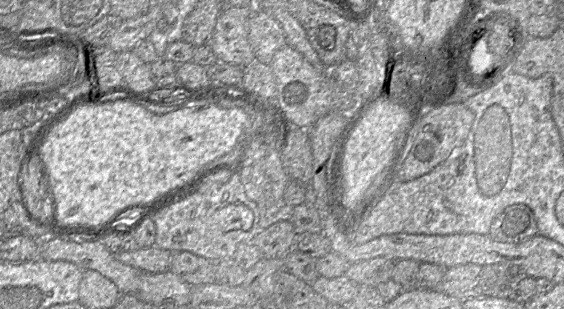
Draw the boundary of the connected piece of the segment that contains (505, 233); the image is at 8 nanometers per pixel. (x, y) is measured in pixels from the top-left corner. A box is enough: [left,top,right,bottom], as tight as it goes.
[489,204,538,243]

